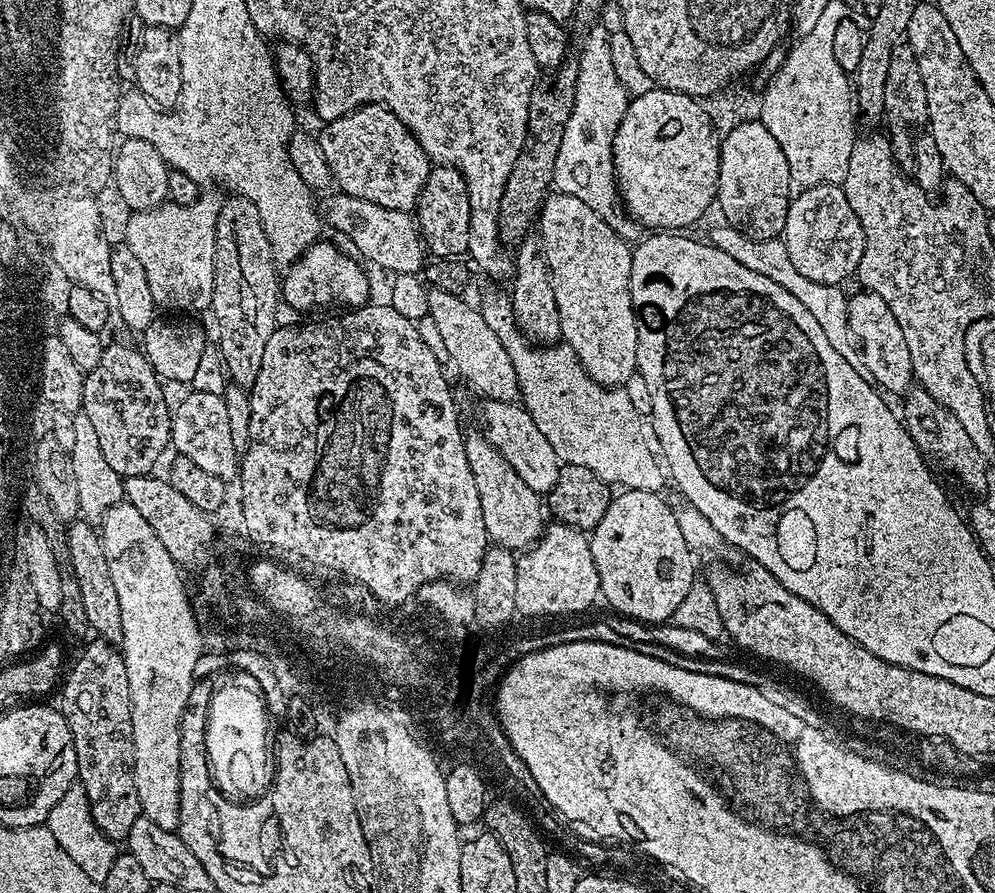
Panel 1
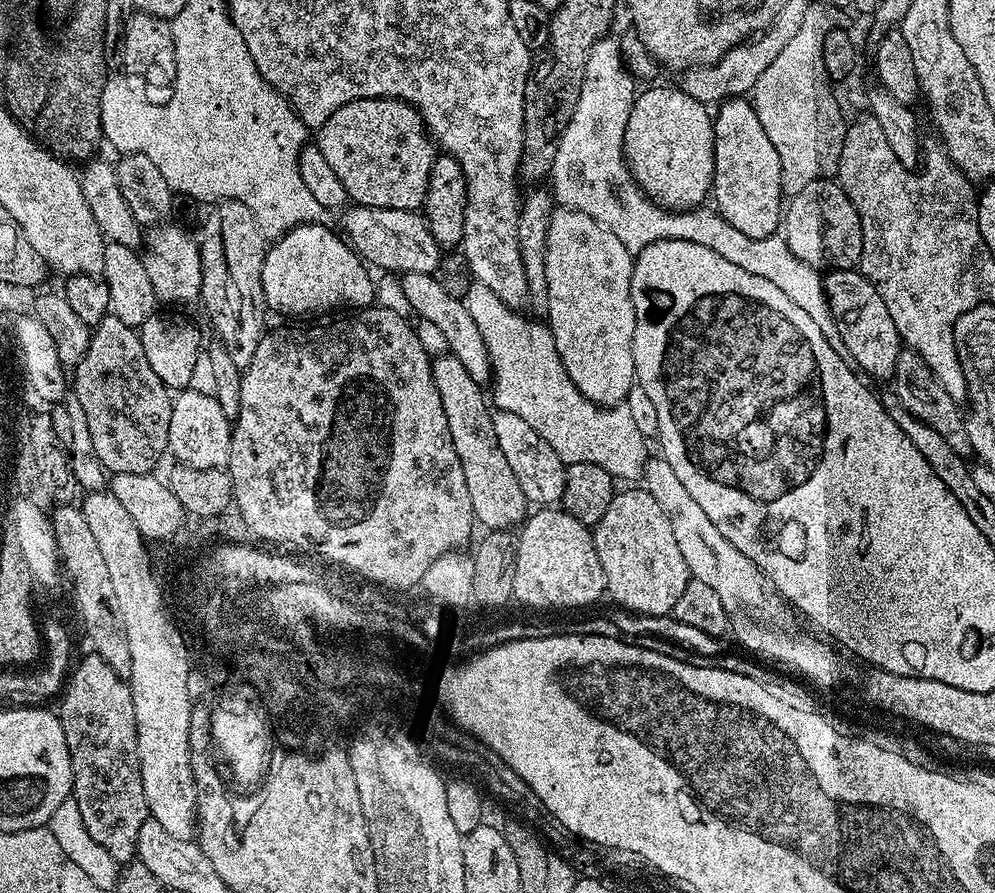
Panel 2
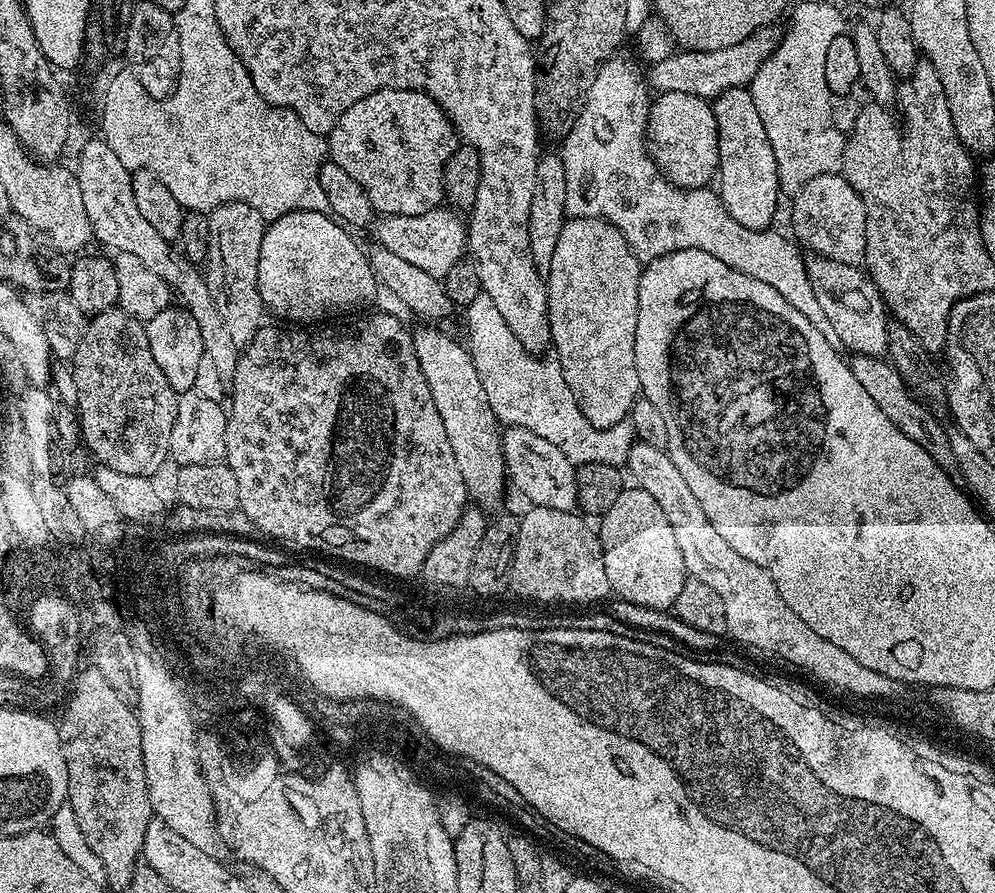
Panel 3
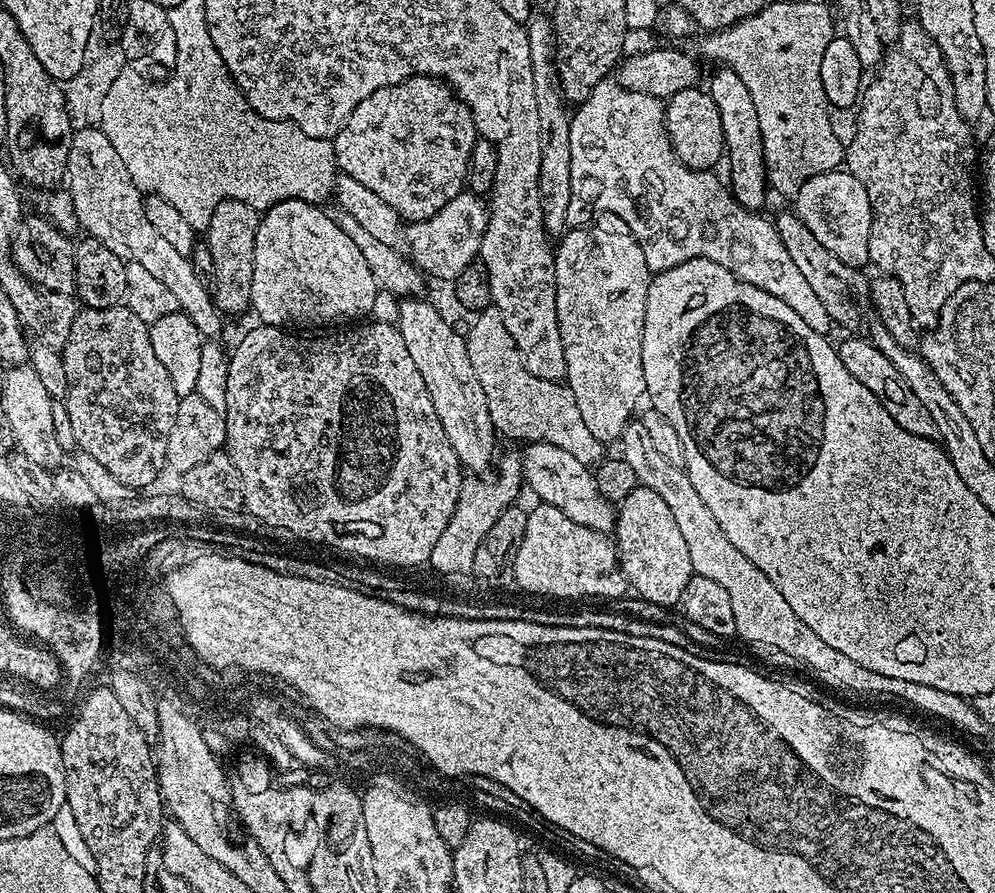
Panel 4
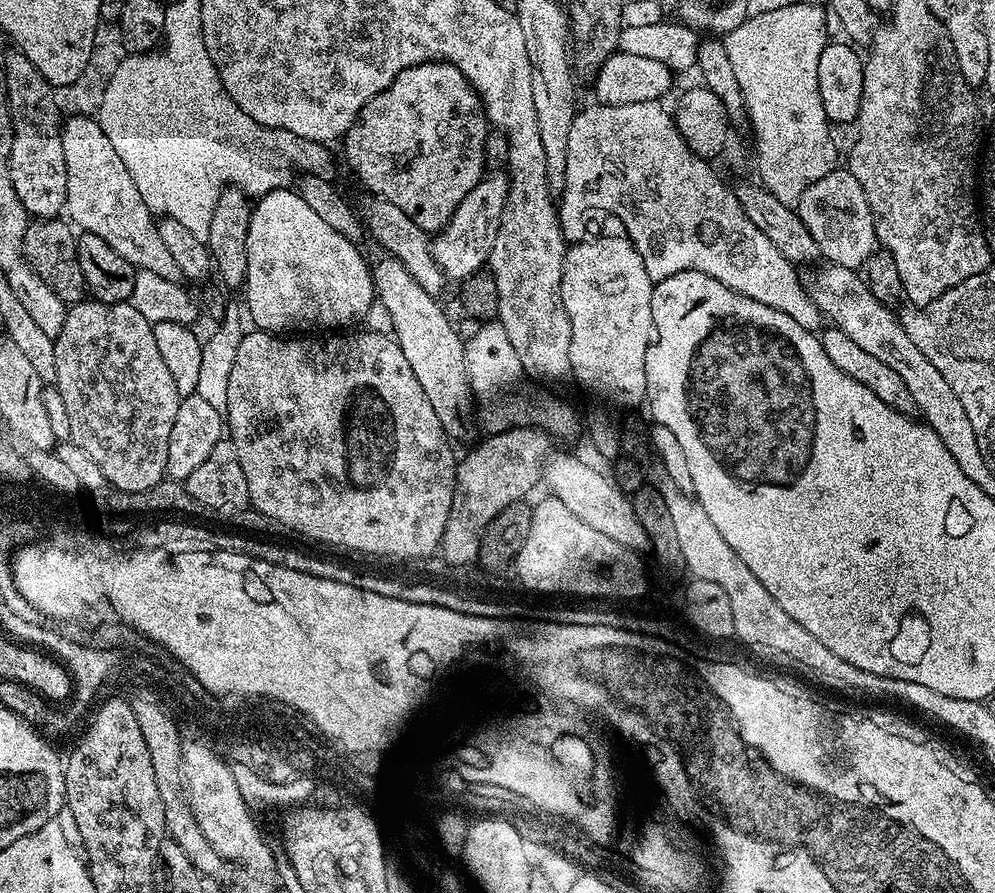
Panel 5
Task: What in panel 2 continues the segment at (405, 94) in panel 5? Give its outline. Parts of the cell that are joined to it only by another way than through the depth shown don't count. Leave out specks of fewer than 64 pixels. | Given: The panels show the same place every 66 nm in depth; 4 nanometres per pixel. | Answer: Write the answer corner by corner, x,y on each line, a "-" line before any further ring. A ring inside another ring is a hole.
383,96
346,102
346,106
334,110
334,114
326,118
326,122
315,133
314,143
322,158
330,162
330,170
338,174
338,182
342,182
342,186
348,191
349,199
356,204
364,204
367,208
393,208
407,212
423,205
438,148
428,135
420,113
405,100
387,100

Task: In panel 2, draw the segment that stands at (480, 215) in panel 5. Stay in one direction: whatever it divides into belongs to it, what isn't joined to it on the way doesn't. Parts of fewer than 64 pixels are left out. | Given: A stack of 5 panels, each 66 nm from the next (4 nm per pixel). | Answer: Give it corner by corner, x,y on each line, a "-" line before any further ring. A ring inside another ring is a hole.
356,204
345,207
342,215
343,235
369,265
377,264
388,272
396,272
395,274
435,273
442,259
442,249
428,229
427,219
419,211
367,208
364,204

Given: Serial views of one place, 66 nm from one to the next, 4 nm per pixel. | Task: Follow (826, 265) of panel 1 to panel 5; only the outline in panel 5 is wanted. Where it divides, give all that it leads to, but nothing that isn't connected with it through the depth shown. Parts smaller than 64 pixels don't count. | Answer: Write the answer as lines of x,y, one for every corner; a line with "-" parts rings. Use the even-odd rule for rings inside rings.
837,168
808,186
796,209
827,261
858,270
877,249
873,212
861,183
847,168

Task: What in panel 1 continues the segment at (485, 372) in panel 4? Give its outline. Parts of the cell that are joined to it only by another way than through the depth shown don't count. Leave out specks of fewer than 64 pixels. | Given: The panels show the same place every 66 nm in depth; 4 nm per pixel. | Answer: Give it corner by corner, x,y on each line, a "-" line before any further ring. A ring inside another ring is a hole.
472,286
467,289
466,299
471,305
478,305
486,326
500,339
514,368
522,407
524,411
528,412
534,426
538,426
542,438
552,447
557,460
564,464
584,466
586,470
590,470
590,474
594,474
604,481
605,485
621,484
618,486
624,490
632,489
655,493
659,484
666,480
666,476
662,471
661,461
658,459
653,445
651,443
648,445
644,441
644,432
640,429
640,420
636,417
635,406
632,405
633,397
619,387
595,384
586,375
579,361
567,346
552,348
556,346
537,346
535,343
529,342
517,328
516,320
512,317
512,305
507,291
488,292
480,300
479,290

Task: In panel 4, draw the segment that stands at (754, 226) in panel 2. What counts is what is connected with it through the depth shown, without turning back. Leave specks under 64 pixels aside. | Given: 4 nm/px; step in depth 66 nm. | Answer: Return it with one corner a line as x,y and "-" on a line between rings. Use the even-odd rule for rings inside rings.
730,67
717,68
720,69
709,78
708,84
706,80
706,91
714,98
714,106
718,106
718,115
722,118
726,164
728,160
726,180
732,197
743,208
760,210
763,209
764,199
770,196
770,185
764,161
762,126
758,126
758,110
754,110
754,98
750,98
746,82
742,82
742,78
738,78
738,74

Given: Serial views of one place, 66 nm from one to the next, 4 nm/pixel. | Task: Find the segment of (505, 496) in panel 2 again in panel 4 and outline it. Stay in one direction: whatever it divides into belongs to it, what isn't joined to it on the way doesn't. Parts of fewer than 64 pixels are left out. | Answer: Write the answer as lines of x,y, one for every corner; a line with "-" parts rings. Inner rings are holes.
404,298
399,304
394,323
400,329
402,342
406,342
406,350
410,350
410,358
414,358
414,366
418,366
418,374
422,374
422,382
426,382
426,390
430,390
430,402
434,402
438,422
442,422
442,430
446,430
450,446
454,446
454,454
460,460
461,469
472,474
487,473
498,456
498,433
490,418
490,406
486,406
486,390
482,390
482,382
478,382
478,374
474,374
474,366
470,363
467,339
461,333
460,336
456,333
455,326
428,298

